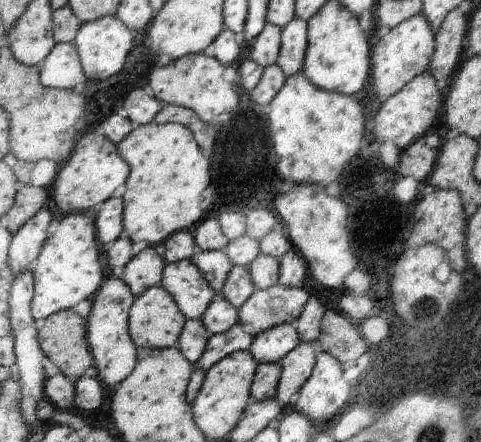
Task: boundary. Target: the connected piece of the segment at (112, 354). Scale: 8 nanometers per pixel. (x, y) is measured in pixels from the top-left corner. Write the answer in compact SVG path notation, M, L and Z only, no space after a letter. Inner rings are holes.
M109 277L92 300L92 309L87 318L88 338L94 353L94 366L98 370L97 378L115 388L131 376L138 364L139 347L130 336L130 312L137 297L122 279Z

